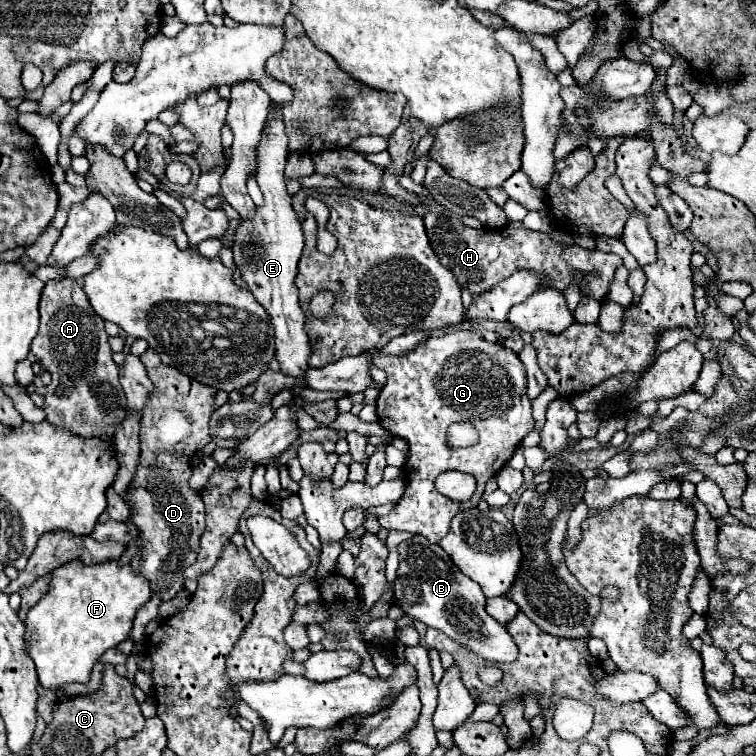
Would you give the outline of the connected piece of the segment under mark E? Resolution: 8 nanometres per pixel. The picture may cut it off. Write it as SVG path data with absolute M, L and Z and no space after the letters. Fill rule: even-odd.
M273 111L271 117L271 135L263 135L257 147L257 183L263 193L263 205L255 207L255 219L239 221L233 233L233 263L239 269L241 279L253 293L253 297L267 309L275 327L275 349L281 371L291 377L303 375L309 367L311 343L305 333L305 315L297 301L297 263L303 253L303 231L299 217L293 211L291 197L285 187L285 159L287 151L287 135L283 135L283 119L279 119L279 111Z

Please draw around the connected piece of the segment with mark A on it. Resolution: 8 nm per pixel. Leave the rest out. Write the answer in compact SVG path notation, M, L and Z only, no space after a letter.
M63 279L57 283L49 281L41 295L39 313L41 313L41 325L31 343L31 353L53 375L53 381L47 385L47 391L45 391L43 411L47 415L47 421L53 423L55 427L65 427L83 437L101 437L105 441L113 439L115 429L125 417L127 399L119 383L119 367L111 359L111 347L107 343L103 319L95 315L91 303L87 303L85 291L73 279Z

